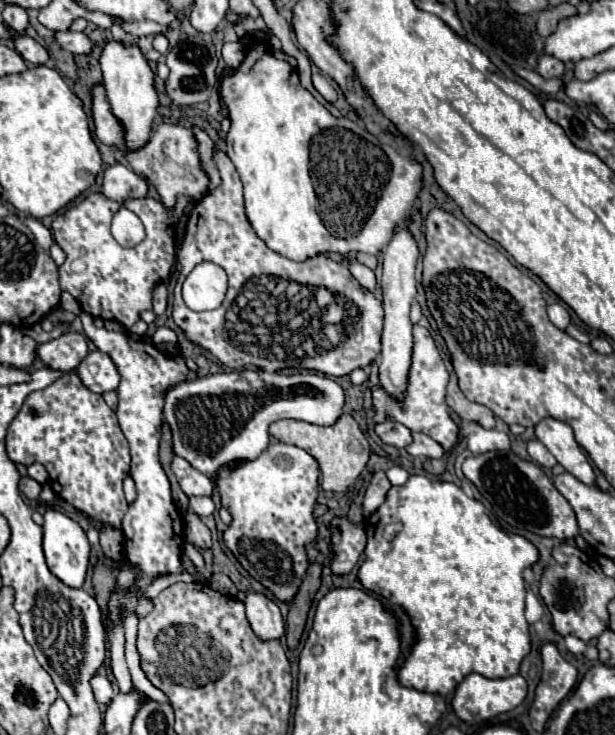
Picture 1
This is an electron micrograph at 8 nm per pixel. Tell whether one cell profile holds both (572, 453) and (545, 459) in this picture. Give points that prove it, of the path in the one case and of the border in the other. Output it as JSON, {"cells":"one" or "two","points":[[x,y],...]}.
{"cells":"two","points":[[533,437],[540,440],[548,448],[554,455],[554,458],[556,458],[557,463]]}

